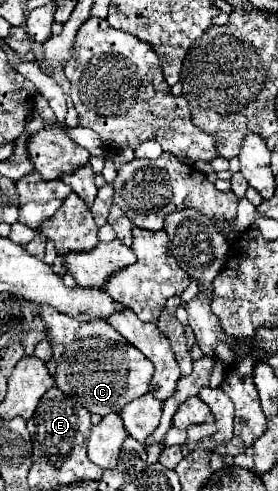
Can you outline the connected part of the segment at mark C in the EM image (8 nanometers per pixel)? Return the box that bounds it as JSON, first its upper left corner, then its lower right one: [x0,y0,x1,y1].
[41,305,153,417]

